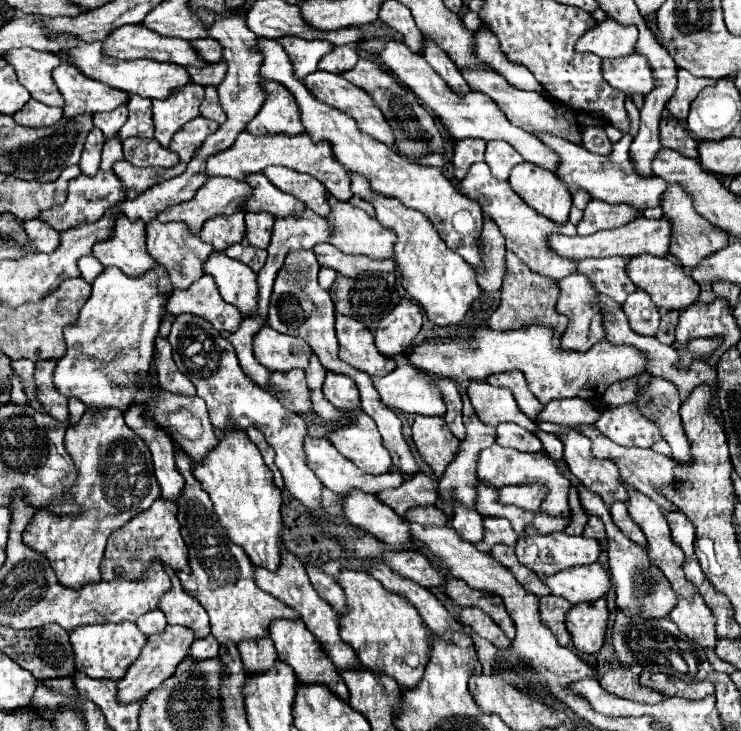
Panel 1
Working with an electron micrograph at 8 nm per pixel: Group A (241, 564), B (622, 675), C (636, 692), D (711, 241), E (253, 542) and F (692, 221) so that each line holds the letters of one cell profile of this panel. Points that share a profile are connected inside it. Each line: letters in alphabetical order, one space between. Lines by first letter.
A
B C
D F
E

